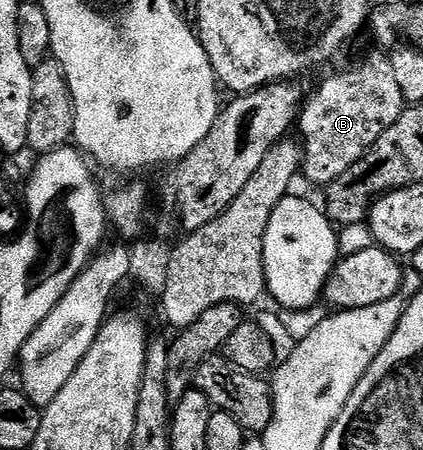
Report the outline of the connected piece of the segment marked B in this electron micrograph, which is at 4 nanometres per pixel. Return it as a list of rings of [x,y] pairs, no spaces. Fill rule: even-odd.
[[[384,51],[376,52],[380,53],[370,54],[357,69],[326,78],[320,90],[313,97],[311,94],[301,108],[298,130],[304,136],[302,177],[312,185],[326,187],[338,175],[350,171],[405,111],[406,102],[394,76],[391,56]]]

